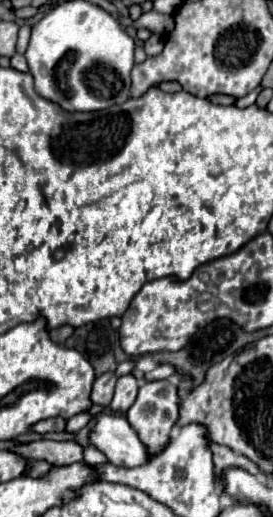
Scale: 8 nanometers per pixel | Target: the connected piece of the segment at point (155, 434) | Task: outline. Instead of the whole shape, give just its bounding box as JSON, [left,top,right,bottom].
[127,380,181,454]

